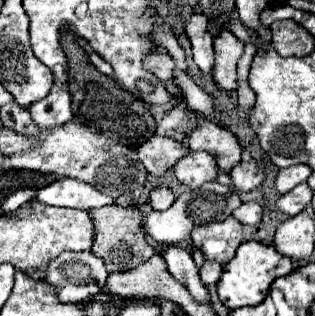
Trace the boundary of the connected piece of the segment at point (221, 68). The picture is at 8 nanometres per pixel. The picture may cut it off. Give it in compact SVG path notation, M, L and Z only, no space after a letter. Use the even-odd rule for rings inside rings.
M222 30L222 34L214 38L214 52L216 52L216 66L214 66L216 84L222 90L238 90L236 62L244 54L244 42L232 36L230 30Z

